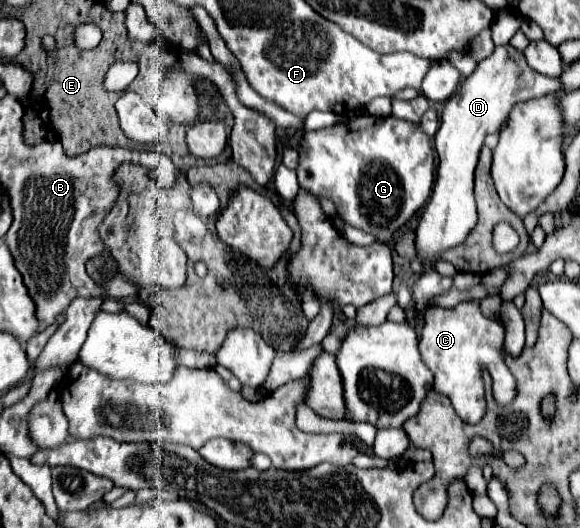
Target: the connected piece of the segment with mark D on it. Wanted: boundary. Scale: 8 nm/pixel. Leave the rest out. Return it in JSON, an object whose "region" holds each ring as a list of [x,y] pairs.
{"region":[[[511,45],[495,47],[495,51],[477,63],[475,71],[461,81],[459,91],[445,103],[441,127],[435,135],[435,149],[439,155],[437,165],[437,179],[433,185],[433,193],[429,203],[423,209],[419,225],[415,229],[415,247],[419,253],[419,261],[423,271],[419,273],[411,295],[413,295],[413,309],[417,315],[425,315],[433,301],[451,289],[451,279],[443,277],[435,271],[435,263],[439,255],[447,249],[453,249],[465,241],[471,229],[477,223],[477,209],[473,197],[473,173],[479,159],[479,151],[487,133],[499,129],[503,119],[509,115],[511,107],[521,101],[545,97],[551,93],[561,91],[563,85],[559,79],[545,77],[533,71],[523,53]]]}

